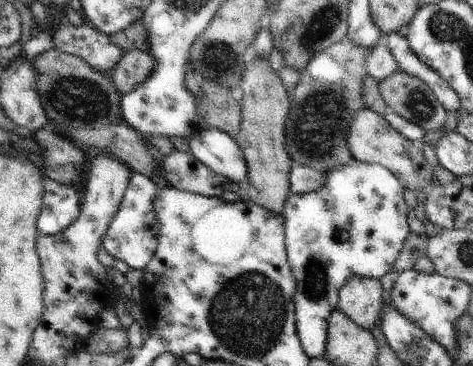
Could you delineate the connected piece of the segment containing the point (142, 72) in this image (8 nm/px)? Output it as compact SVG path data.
M139 50L125 52L123 59L113 69L113 73L109 74L109 78L124 95L135 91L143 81L147 81L153 73L153 67L155 67L155 59L151 53Z

